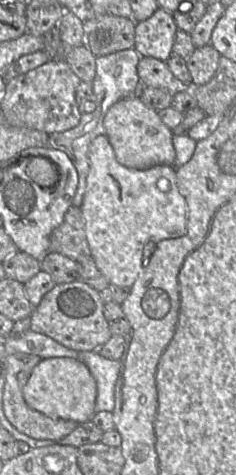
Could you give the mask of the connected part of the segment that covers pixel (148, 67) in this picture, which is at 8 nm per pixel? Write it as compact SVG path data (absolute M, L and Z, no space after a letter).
M140 57L137 73L144 86L162 89L170 94L192 90L191 84L181 82L172 74L166 62L155 58Z

